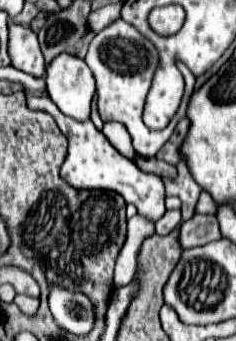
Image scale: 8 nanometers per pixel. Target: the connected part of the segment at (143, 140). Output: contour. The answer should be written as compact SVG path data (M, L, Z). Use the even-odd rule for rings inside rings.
M116 20L114 24L106 26L102 32L98 32L94 36L94 40L90 42L88 54L86 54L86 64L92 70L94 78L96 78L96 90L98 90L98 112L102 116L102 120L118 120L122 122L134 142L134 150L136 154L150 158L157 154L158 150L170 138L176 124L180 118L186 116L186 108L194 90L194 74L182 64L180 72L186 80L186 92L180 104L180 110L176 112L176 116L170 120L170 124L162 130L148 130L148 126L142 120L142 112L144 112L144 104L146 104L146 96L150 90L150 82L152 76L158 68L158 50L154 44L150 44L150 40L146 36L142 36L132 24L124 22L124 20Z

